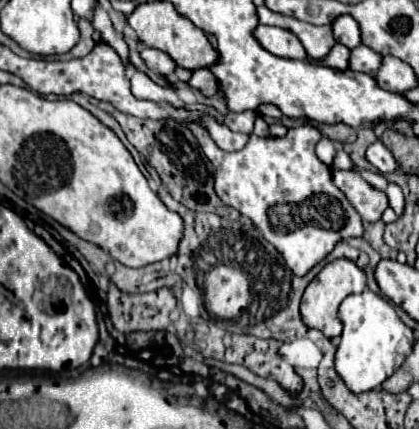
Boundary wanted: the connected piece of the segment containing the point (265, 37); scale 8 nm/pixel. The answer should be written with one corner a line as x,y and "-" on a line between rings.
258,25
254,31
256,39
260,41
260,45
278,55
278,57
286,57
286,59
306,59
306,51
302,47
302,43
298,41
298,37
286,29
280,27
268,27
268,25

